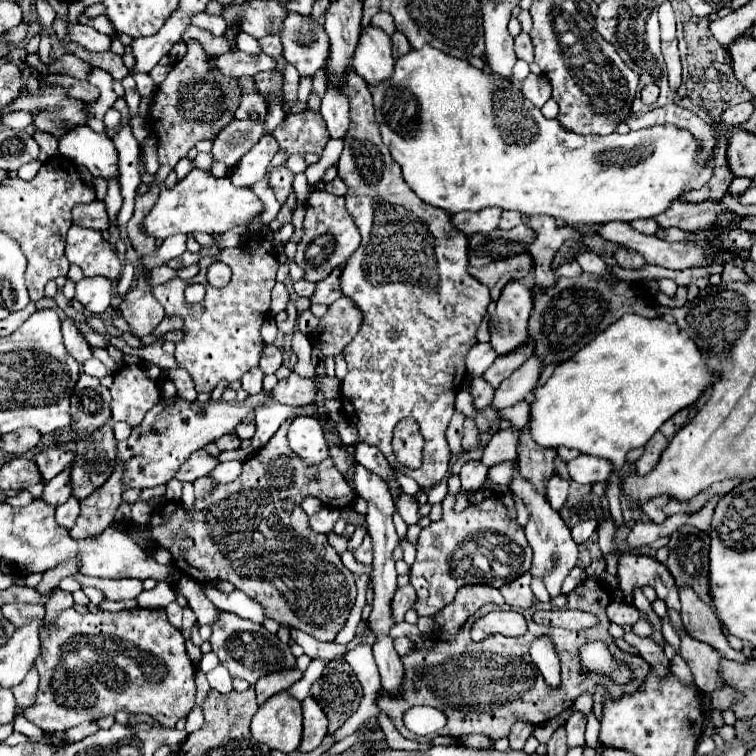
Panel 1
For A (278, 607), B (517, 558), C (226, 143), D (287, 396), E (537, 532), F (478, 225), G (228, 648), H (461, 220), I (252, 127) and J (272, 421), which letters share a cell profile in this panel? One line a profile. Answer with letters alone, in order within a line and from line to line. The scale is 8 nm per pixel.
A
B
C I
D
E
F H
G
J

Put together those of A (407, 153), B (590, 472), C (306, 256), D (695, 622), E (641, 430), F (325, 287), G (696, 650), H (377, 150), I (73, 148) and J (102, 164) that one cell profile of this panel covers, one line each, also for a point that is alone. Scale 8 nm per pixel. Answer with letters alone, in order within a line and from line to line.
A
B
C
D
E
F
G
H
I J

